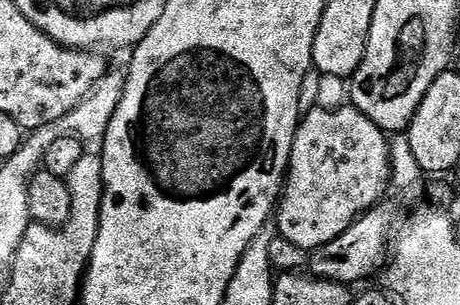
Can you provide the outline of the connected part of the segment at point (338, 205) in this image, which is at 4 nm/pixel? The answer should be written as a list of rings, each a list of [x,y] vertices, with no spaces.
[[[344,103],[340,109],[323,108],[308,109],[302,114],[283,191],[273,214],[278,236],[306,251],[333,243],[368,209],[376,208],[391,181],[388,134],[350,103]]]

